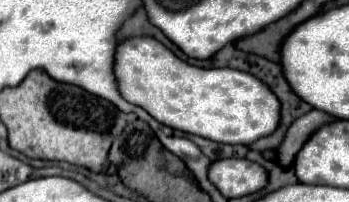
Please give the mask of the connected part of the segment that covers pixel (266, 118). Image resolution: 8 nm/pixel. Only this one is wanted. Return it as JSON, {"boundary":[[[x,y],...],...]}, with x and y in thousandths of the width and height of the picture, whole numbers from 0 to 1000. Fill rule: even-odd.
{"boundary":[[[364,188],[341,218],[330,267],[330,376],[341,406],[341,446],[358,495],[415,535],[450,604],[542,653],[559,673],[599,683],[633,713],[725,713],[754,673],[771,673],[794,644],[805,604],[805,505],[777,455],[765,416],[731,386],[713,356],[668,347],[668,337],[564,337],[507,287],[484,238],[473,238],[444,188]]]}

